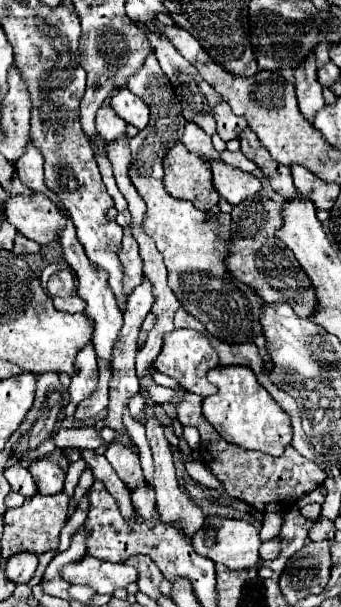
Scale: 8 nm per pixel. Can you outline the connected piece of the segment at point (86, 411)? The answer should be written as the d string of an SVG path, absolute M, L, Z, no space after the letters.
M98 360L98 368L100 368L98 390L94 390L94 394L90 398L86 398L84 402L78 404L78 410L74 414L78 422L92 422L108 406L108 382L112 376L110 366L104 360Z

